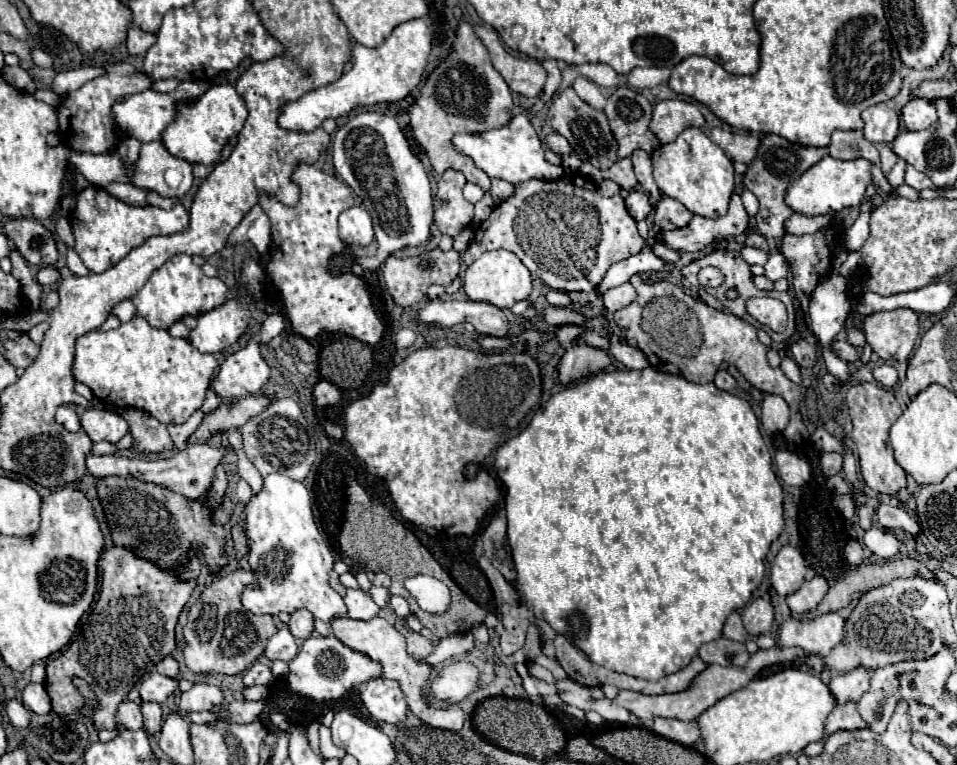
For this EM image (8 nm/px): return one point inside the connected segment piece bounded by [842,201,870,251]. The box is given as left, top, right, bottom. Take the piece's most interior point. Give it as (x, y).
(853, 238)

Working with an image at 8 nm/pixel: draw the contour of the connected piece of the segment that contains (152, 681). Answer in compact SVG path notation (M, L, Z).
M152 673L150 677L146 677L140 685L140 695L144 701L156 701L156 703L164 703L168 699L170 693L174 693L178 689L178 679L168 679L166 675L160 673Z

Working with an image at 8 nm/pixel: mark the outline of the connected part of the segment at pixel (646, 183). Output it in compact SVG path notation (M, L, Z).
M636 149L632 155L630 155L632 163L634 163L634 173L636 173L636 179L638 183L642 185L642 189L650 195L650 203L654 205L658 199L660 199L660 189L656 187L656 181L652 177L652 165L650 165L650 155L642 149Z

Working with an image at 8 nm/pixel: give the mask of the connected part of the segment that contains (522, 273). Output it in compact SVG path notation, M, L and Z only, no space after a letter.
M486 251L478 257L464 275L464 291L472 301L486 301L500 309L510 309L516 301L524 301L532 293L532 275L524 263L510 251Z

